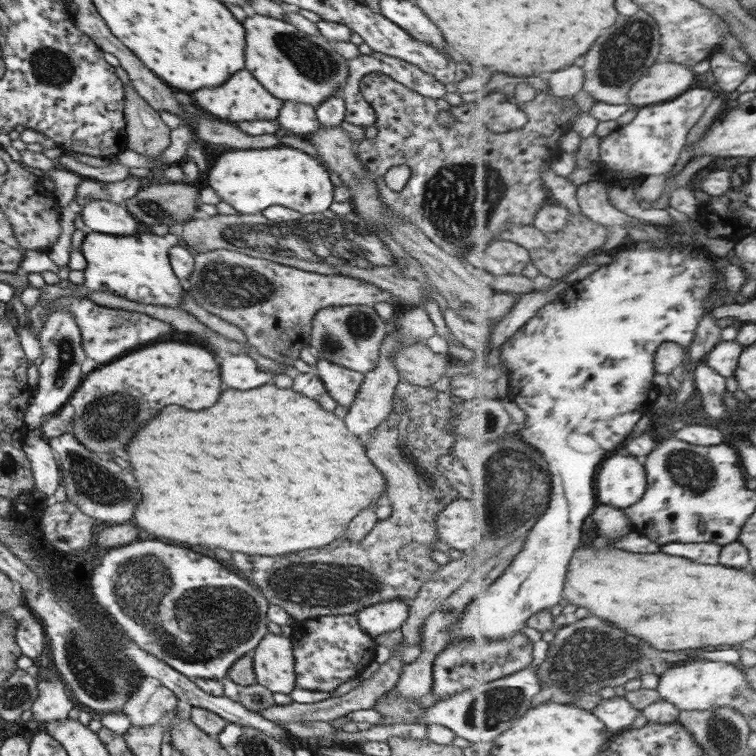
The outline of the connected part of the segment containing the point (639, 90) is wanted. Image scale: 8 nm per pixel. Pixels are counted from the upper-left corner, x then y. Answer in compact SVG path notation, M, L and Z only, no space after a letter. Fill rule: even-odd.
M662 59L631 88L631 102L641 109L666 103L690 91L696 82L694 69L679 61Z

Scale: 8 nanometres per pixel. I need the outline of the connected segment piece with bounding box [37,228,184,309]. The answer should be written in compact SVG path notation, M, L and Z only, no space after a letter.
M172 229L167 235L158 236L150 230L134 236L118 236L90 231L84 237L81 252L87 260L84 269L85 279L82 288L77 291L60 290L53 284L44 284L38 301L44 309L54 309L55 297L79 295L87 297L90 292L110 292L116 296L124 296L134 302L144 304L160 304L180 308L184 289L174 274L169 261L169 250L181 244L180 229Z

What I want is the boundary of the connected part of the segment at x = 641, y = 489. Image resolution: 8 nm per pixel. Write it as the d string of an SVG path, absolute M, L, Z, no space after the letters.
M623 450L609 457L599 474L601 504L621 509L634 507L650 488L649 474L644 460L628 456Z

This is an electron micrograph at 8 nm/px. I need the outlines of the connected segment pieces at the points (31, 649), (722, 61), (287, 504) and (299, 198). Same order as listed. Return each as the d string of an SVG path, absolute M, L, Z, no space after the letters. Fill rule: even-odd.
M33 614L28 618L19 620L15 632L15 641L20 647L20 652L35 661L41 656L40 653L46 644L47 638L44 632L44 627Z
M725 52L714 54L711 61L712 70L714 70L714 75L723 90L723 94L738 91L748 76L752 74L752 66L734 60L730 54L725 54Z
M266 384L252 390L226 390L222 392L216 406L202 410L202 412L190 412L180 406L168 406L162 408L158 416L148 420L132 438L130 444L126 444L126 454L132 462L132 474L138 480L142 500L134 510L132 523L140 526L142 530L154 534L156 538L166 538L174 542L184 544L200 544L208 548L224 548L230 552L242 552L242 554L258 554L258 556L278 556L278 554L290 554L306 548L326 547L334 542L350 524L350 520L366 506L370 506L380 494L386 490L385 478L382 473L374 468L374 464L368 459L366 450L358 444L358 436L352 434L346 427L345 420L336 418L332 412L326 412L320 408L316 400L312 400L293 389L278 388L276 385Z
M276 146L276 148L264 148L264 150L232 150L232 152L226 152L224 156L220 156L216 160L216 164L212 166L210 174L207 175L208 186L214 188L220 194L220 198L224 196L224 202L227 202L242 214L252 215L256 212L264 212L264 208L274 206L274 204L297 210L303 215L316 214L316 212L328 210L334 201L335 187L332 185L332 180L330 180L326 168L314 157L296 148Z

